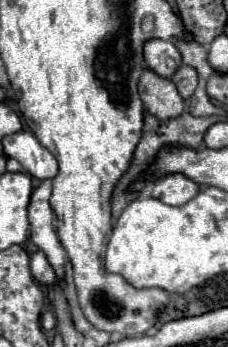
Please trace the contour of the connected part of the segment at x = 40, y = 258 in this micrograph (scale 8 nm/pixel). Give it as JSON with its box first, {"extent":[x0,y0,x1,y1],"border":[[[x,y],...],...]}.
{"extent":[31,251,57,285],"border":[[[41,251],[31,255],[31,273],[41,285],[55,285],[55,281],[57,281],[51,263],[47,261],[47,257]]]}

